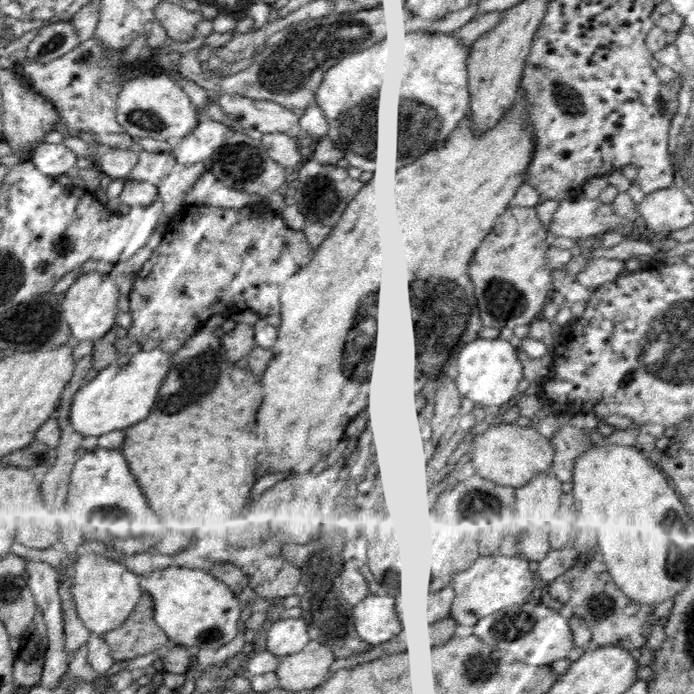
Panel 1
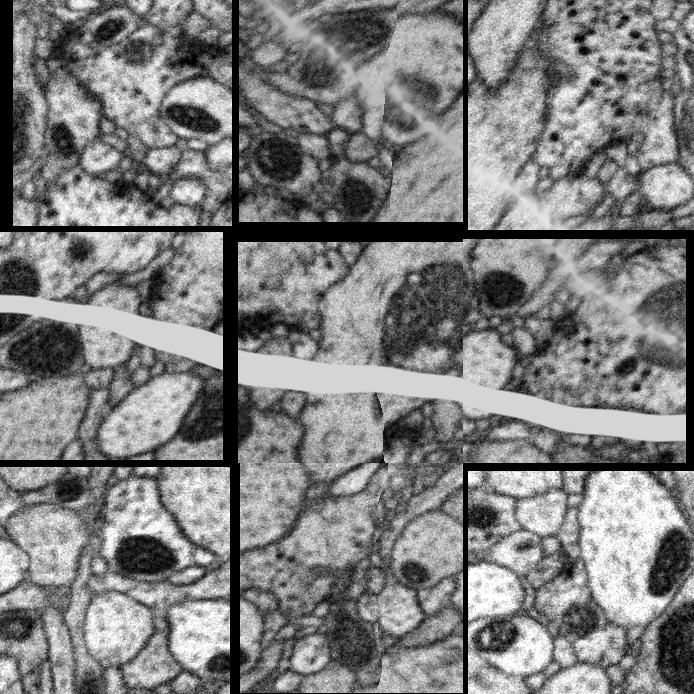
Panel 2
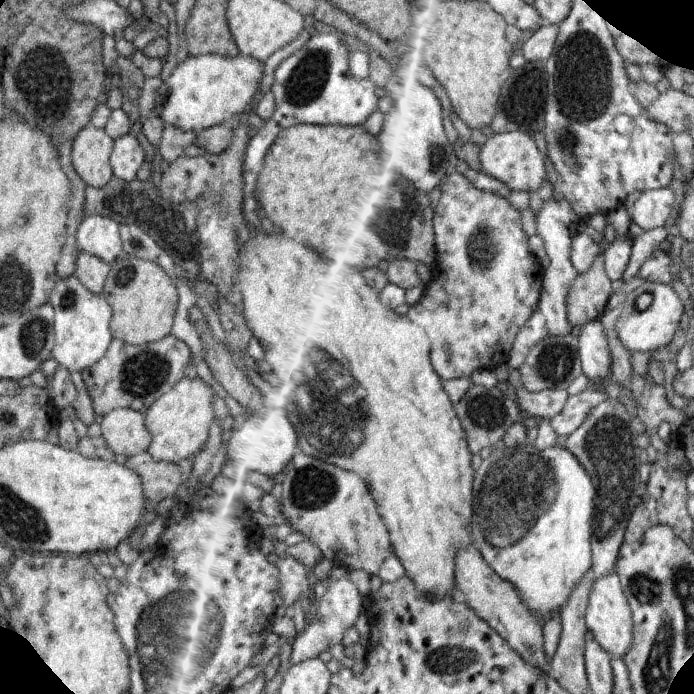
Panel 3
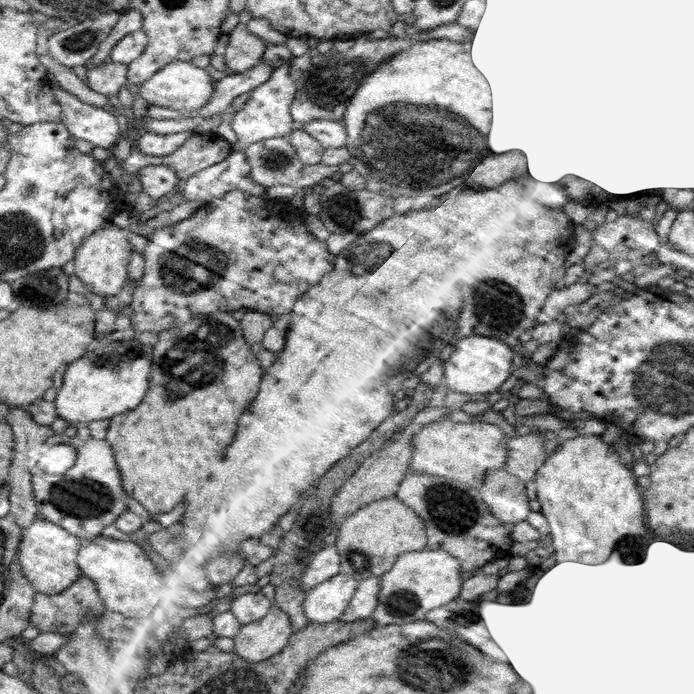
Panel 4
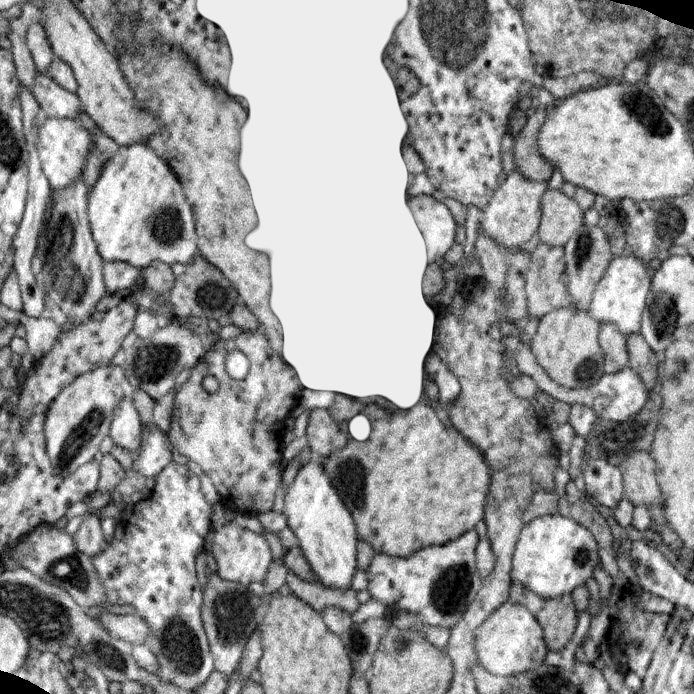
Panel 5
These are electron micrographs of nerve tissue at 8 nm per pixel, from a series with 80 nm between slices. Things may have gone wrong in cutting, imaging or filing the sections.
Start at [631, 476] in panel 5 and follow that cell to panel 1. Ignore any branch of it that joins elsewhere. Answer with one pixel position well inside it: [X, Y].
[302, 672]

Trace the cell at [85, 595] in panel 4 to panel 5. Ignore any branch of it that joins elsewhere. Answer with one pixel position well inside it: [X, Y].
[557, 618]

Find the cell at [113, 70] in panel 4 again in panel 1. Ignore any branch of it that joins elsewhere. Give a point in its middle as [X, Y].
[27, 116]

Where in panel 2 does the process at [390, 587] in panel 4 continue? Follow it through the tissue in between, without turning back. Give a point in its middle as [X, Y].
[484, 590]

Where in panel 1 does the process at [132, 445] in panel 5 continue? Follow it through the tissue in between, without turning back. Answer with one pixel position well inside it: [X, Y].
[194, 147]

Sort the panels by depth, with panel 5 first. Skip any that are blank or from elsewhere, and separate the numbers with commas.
5, 2, 1, 3, 4

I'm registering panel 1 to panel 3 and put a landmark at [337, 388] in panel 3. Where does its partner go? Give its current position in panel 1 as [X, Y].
[370, 333]

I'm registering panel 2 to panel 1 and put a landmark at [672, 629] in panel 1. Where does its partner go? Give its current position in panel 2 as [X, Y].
[651, 644]

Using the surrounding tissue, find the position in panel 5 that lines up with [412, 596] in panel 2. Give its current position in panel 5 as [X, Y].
[606, 382]

